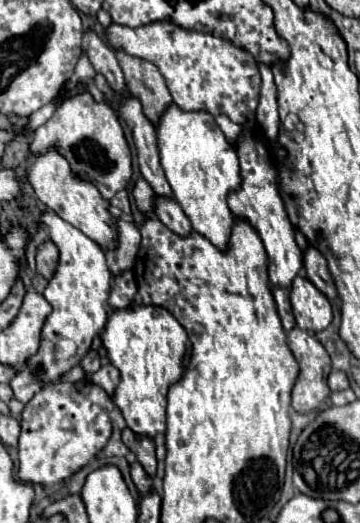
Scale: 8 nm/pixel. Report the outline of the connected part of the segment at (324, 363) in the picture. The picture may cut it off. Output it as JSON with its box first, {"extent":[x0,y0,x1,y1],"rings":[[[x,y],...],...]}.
{"extent":[288,328,330,414],"rings":[[[300,328],[288,332],[288,346],[300,364],[300,376],[292,390],[292,408],[298,414],[308,414],[330,396],[330,356],[310,332]]]}

